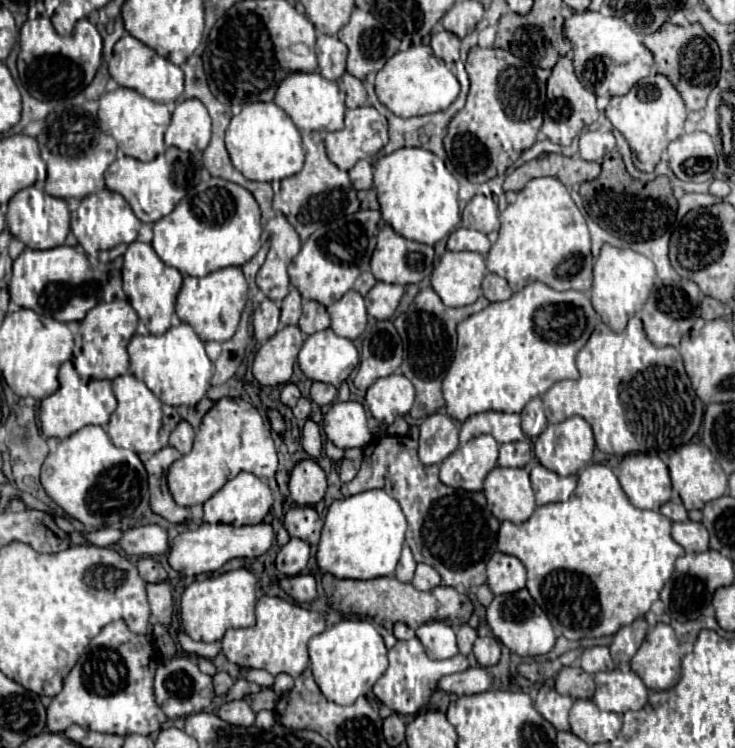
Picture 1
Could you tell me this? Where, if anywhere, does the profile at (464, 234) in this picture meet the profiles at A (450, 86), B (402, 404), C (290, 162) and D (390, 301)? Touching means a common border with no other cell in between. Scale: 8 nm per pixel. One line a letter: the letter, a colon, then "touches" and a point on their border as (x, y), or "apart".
A: apart
B: apart
C: apart
D: apart

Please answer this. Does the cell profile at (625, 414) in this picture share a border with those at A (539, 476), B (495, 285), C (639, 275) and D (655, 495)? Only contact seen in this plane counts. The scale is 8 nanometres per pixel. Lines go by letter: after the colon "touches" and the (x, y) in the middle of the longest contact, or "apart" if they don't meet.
A: apart
B: apart
C: touches (618, 331)
D: touches (646, 453)

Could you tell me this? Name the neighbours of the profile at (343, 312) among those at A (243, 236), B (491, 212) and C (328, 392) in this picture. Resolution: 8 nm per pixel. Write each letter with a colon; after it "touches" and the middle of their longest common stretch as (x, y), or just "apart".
A: apart
B: apart
C: apart

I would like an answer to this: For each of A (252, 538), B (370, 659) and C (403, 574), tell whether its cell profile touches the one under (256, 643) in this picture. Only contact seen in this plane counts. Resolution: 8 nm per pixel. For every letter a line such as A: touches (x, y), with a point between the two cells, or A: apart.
A: apart
B: touches (312, 637)
C: apart

